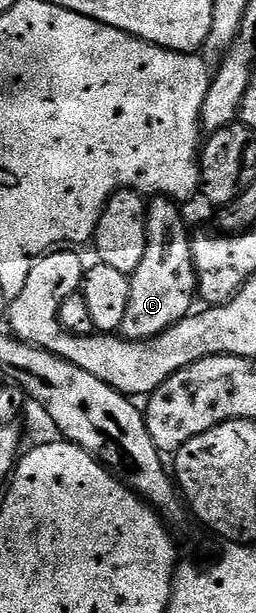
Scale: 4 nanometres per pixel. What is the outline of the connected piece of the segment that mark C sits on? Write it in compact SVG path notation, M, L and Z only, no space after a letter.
M155 197L150 200L147 209L147 244L145 245L145 258L141 265L131 275L131 288L129 289L129 309L125 312L125 321L121 321L118 334L124 340L144 341L156 339L173 325L192 314L191 307L197 303L197 288L199 277L195 273L195 258L191 252L192 232L187 232L187 223L179 212L180 204L171 197Z

